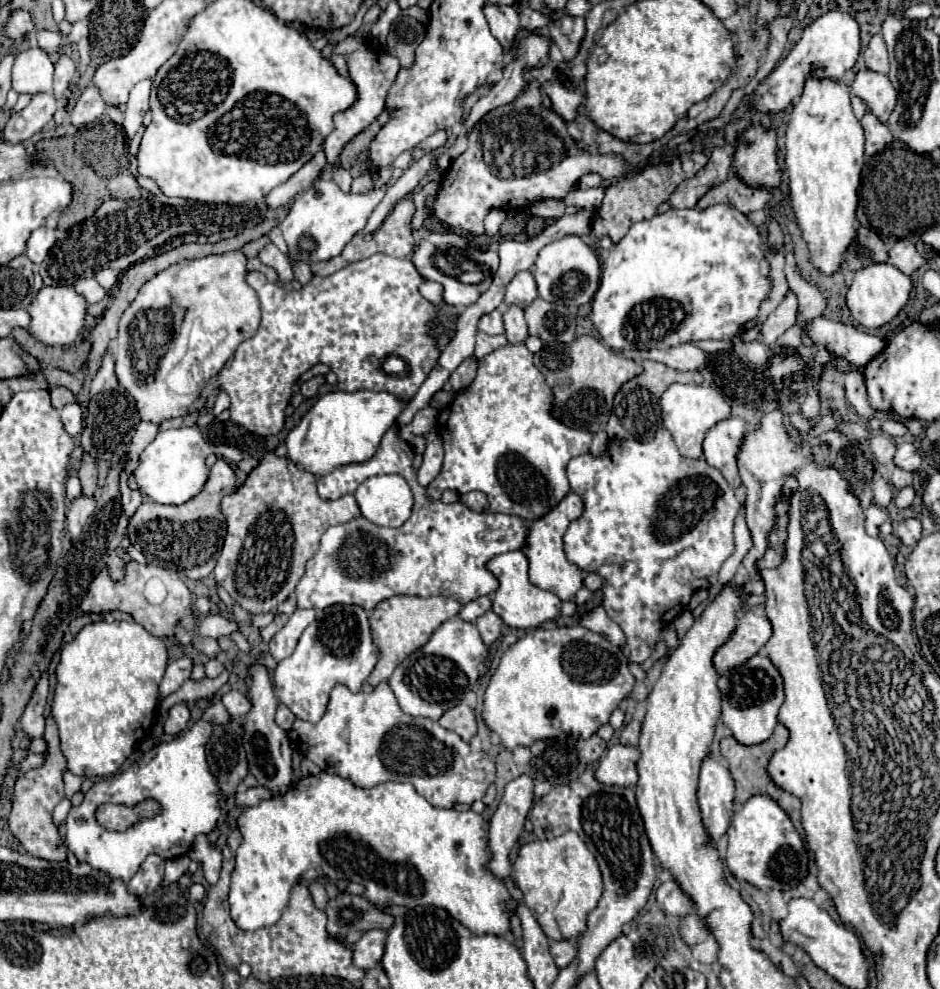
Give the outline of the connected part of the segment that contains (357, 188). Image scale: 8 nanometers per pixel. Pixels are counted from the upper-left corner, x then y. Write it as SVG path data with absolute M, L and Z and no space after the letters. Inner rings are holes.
M370 174L362 175L353 180L350 191L360 194L371 190L374 187L372 176Z

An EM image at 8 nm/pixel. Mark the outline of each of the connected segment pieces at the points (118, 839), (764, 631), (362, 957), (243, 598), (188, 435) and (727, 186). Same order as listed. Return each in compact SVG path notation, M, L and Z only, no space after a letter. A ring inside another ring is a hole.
M199 719L187 733L155 745L125 771L97 781L85 793L83 803L71 809L67 817L67 849L79 861L89 863L93 869L109 875L111 879L121 879L123 883L137 873L149 853L157 853L161 859L173 859L189 853L193 839L199 833L211 833L221 815L221 789L205 759L205 743L209 737L211 725ZM145 799L157 799L161 803L161 813L153 819L135 823L125 833L111 833L95 821L95 809L101 803L137 805Z
M747 611L743 617L737 619L737 627L727 643L723 643L713 655L713 665L717 673L733 669L733 665L741 665L741 661L753 657L765 645L765 641L769 641L769 637L769 619Z
M371 929L369 933L363 933L363 937L353 945L353 965L363 971L373 969L381 961L385 937L387 933L381 929Z
M273 451L265 453L259 465L247 475L245 483L231 495L223 497L221 511L227 519L227 535L223 551L213 569L217 583L249 613L267 613L283 603L305 573L305 561L317 551L319 539L331 525L357 519L361 515L353 495L335 501L323 501L317 495L317 479L313 473L297 469L287 457L277 457Z
M195 425L159 431L159 435L139 455L137 467L133 471L135 483L155 503L181 505L193 499L203 489L209 475L209 469L205 465L205 457L209 453L211 447Z
M731 177L725 183L709 189L709 193L705 197L701 197L701 201L697 203L697 209L703 211L703 209L707 209L711 205L725 203L725 205L731 205L737 211L747 215L751 211L765 209L769 199L771 199L771 191L747 187L739 177Z

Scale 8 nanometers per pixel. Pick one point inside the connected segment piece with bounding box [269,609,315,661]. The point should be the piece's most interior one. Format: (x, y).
(283, 643)

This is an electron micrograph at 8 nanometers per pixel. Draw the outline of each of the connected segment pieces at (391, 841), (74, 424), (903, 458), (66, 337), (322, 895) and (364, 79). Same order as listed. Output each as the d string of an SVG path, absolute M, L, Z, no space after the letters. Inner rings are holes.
M321 771L317 777L305 777L293 783L283 795L263 799L243 809L237 819L237 829L243 835L243 843L235 855L229 905L231 919L243 931L275 925L289 903L291 887L297 881L315 881L323 873L331 881L345 879L363 885L363 897L379 909L389 905L411 909L417 905L435 905L447 909L475 935L509 933L509 913L505 911L509 891L485 867L487 835L483 831L483 817L471 809L437 809L409 783L389 781L361 789L339 775Z
M67 403L63 409L59 409L59 417L63 423L63 429L69 435L79 435L83 429L83 417L81 417L81 407L77 403Z
M899 443L897 451L895 451L895 465L905 469L905 471L913 471L917 473L921 469L921 453L917 447L913 447L913 443Z
M43 285L29 305L29 315L31 315L29 333L43 345L73 345L83 331L85 311L87 311L87 303L81 295L73 291L73 287L45 287Z
M311 883L309 885L309 891L313 895L313 901L315 901L315 907L317 909L325 909L327 907L327 893L325 893L325 887L321 883Z
M363 33L363 35L349 35L347 39L343 39L341 43L337 43L337 47L333 49L333 53L339 53L345 57L345 63L347 63L347 69L349 69L349 79L353 81L355 89L357 89L357 99L355 103L345 109L345 111L339 111L333 115L333 123L335 123L335 129L327 135L325 139L325 155L327 155L327 162L333 166L337 163L337 157L341 153L341 149L359 133L363 131L367 125L371 125L379 115L381 111L385 109L385 97L387 97L387 91L389 87L393 85L395 77L397 77L397 71L401 69L399 65L399 59L395 55L389 55L387 51L379 49L371 37L367 37L371 33Z

